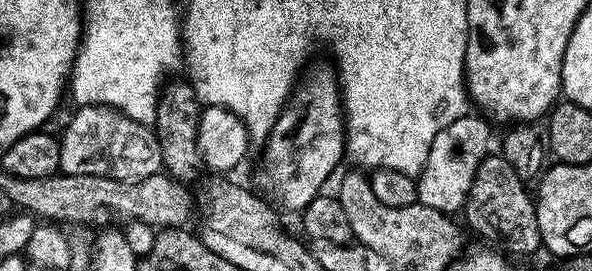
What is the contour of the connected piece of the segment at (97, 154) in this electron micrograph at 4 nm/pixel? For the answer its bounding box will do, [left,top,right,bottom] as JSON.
[59,106,163,182]

